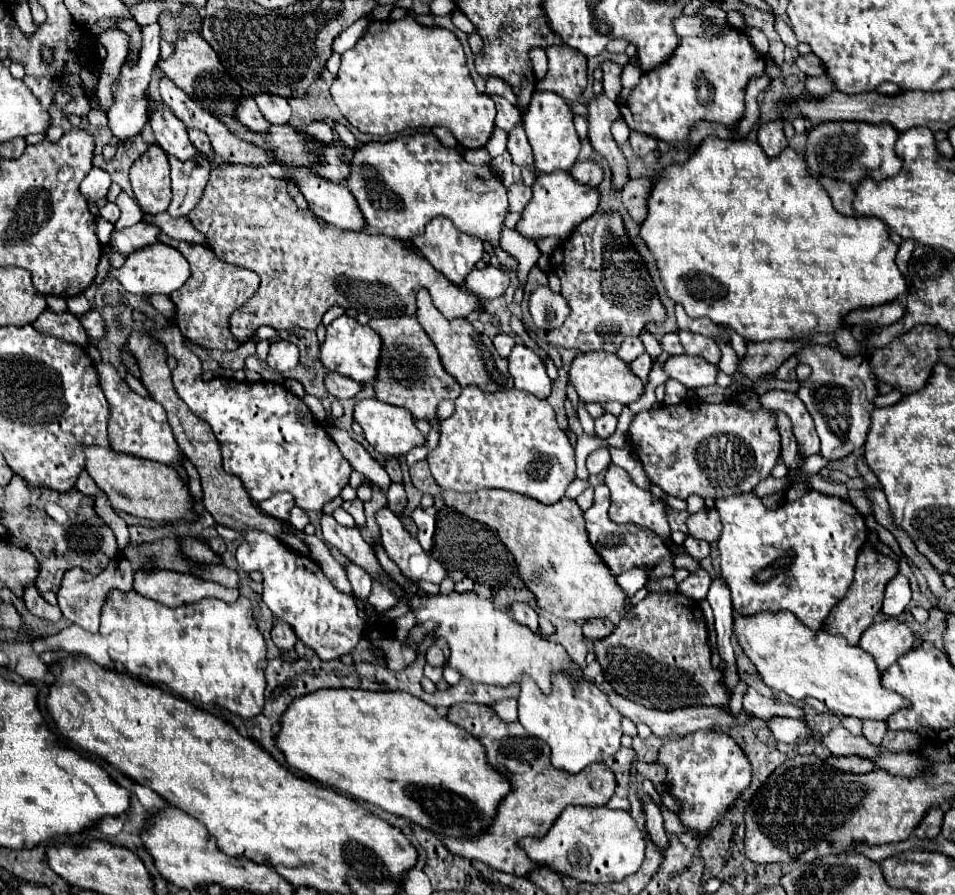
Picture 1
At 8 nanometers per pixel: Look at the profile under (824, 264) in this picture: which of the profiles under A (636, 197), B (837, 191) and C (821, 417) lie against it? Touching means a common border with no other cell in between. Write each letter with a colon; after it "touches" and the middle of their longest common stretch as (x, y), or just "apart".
A: touches (646, 202)
B: touches (829, 198)
C: touches (843, 355)

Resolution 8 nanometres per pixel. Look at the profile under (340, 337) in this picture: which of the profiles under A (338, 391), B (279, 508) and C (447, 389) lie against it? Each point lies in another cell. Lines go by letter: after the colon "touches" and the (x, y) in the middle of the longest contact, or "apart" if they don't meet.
A: touches (344, 375)
B: apart
C: touches (380, 348)

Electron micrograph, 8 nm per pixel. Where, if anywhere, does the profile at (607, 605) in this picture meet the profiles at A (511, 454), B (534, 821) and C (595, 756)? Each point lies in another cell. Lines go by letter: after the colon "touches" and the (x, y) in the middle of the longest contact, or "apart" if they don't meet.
A: touches (488, 487)
B: apart
C: apart

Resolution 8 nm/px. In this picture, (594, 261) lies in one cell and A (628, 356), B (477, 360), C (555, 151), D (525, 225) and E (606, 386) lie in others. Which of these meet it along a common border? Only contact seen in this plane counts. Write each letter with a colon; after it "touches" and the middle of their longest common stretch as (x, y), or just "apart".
A: touches (624, 340)
B: apart
C: apart
D: touches (585, 219)
E: touches (597, 350)

